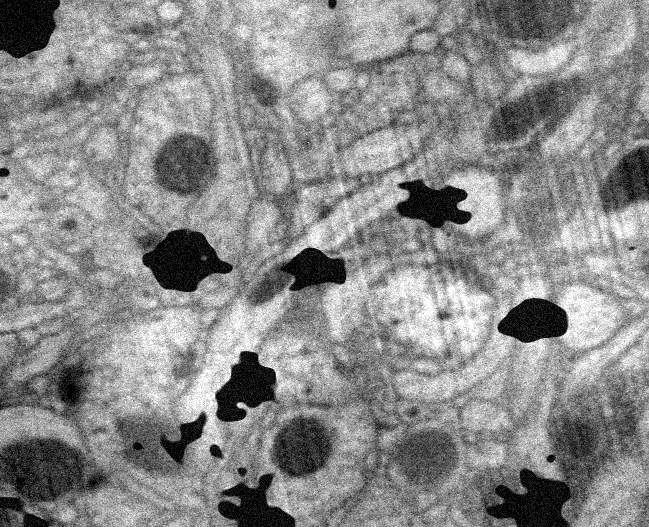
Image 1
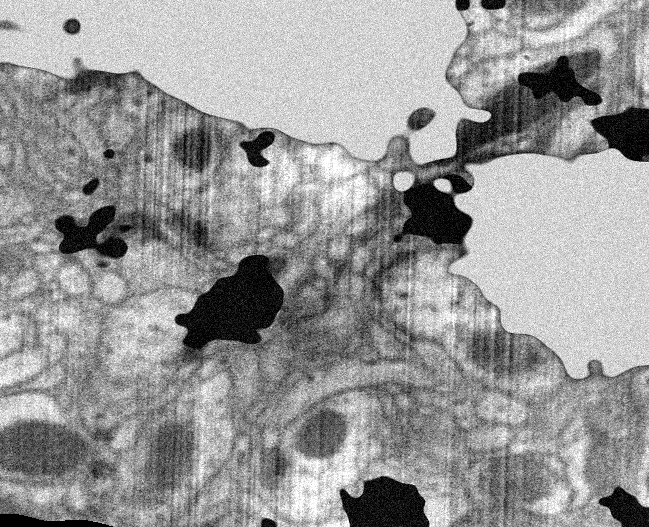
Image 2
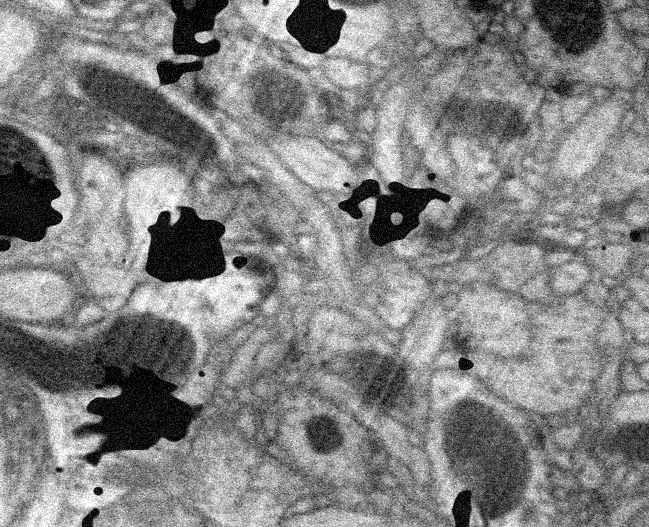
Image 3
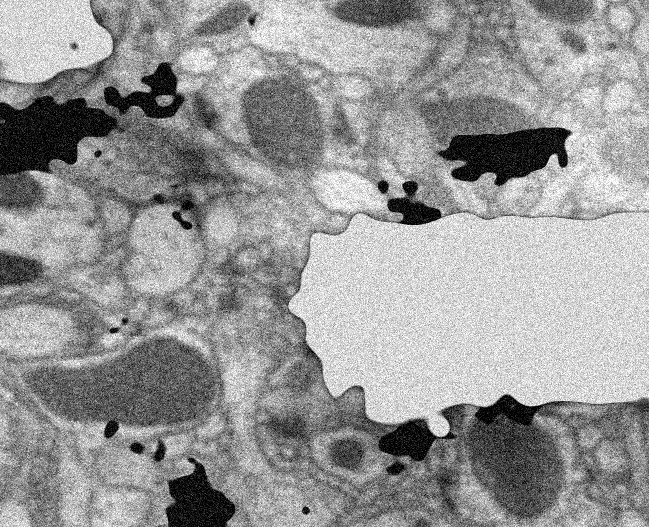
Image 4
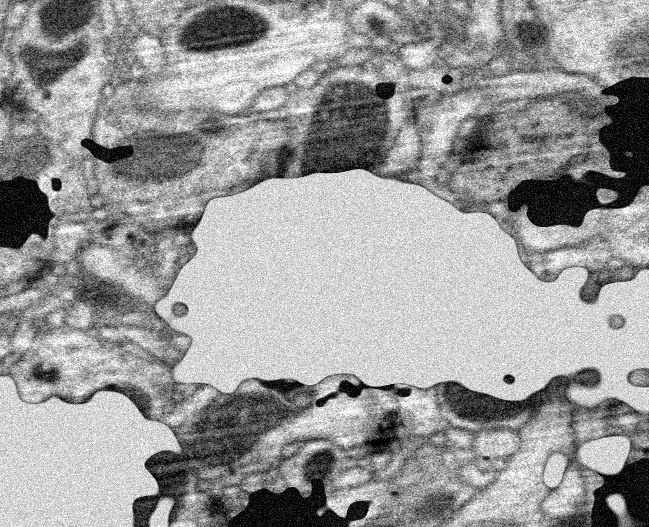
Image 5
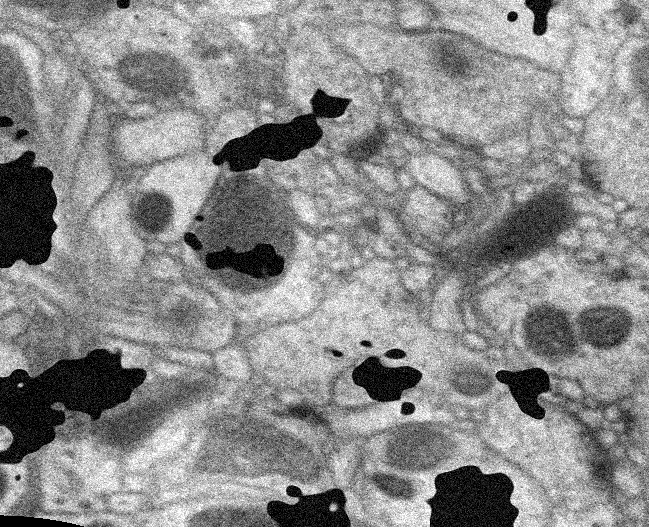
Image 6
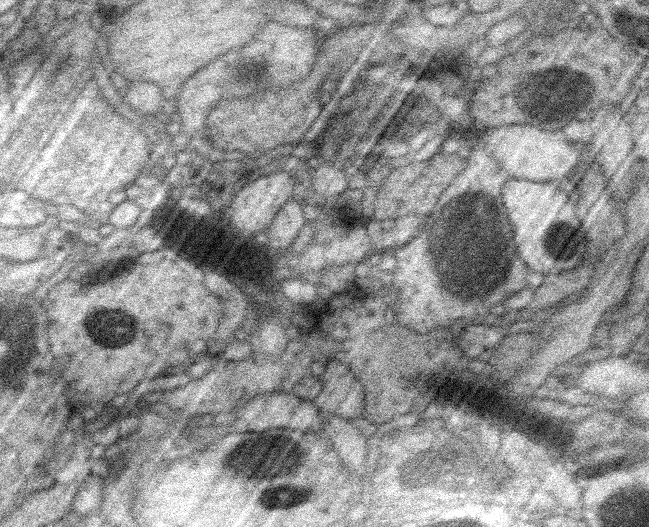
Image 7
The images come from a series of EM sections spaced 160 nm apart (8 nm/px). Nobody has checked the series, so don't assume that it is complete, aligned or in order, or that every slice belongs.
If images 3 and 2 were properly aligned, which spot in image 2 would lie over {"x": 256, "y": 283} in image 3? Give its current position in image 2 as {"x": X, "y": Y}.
{"x": 398, "y": 283}

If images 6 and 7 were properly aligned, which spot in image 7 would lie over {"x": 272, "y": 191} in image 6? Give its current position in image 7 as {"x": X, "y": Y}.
{"x": 440, "y": 210}

